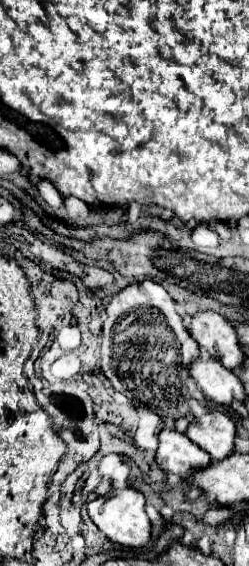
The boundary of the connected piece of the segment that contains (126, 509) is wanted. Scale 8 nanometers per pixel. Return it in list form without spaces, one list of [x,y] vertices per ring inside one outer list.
[[[133,488],[127,490],[113,490],[109,496],[97,498],[87,504],[89,516],[95,522],[95,526],[105,532],[105,536],[111,542],[117,542],[127,548],[145,548],[151,540],[151,520],[145,512],[145,496]]]

